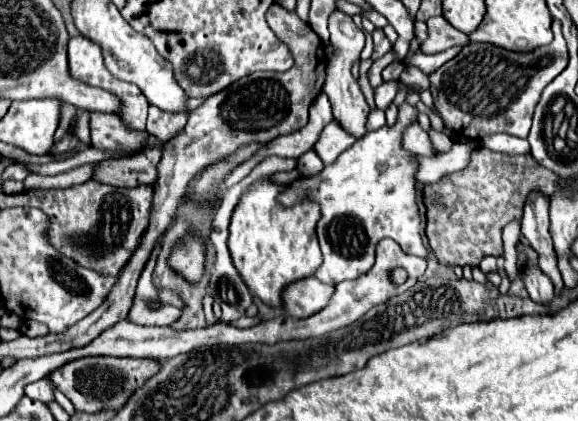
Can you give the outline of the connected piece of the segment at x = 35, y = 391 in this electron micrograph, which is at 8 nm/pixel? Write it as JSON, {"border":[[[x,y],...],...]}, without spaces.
{"border":[[[43,378],[43,380],[37,380],[35,384],[29,384],[25,388],[25,394],[31,398],[31,400],[39,400],[43,404],[49,404],[55,400],[53,396],[53,384],[49,378]]]}

